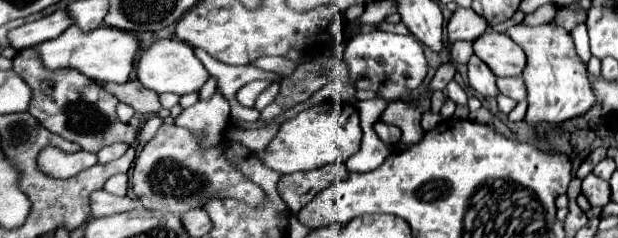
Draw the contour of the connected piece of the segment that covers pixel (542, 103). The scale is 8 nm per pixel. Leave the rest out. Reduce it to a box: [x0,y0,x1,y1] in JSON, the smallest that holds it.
[505,21,595,123]

